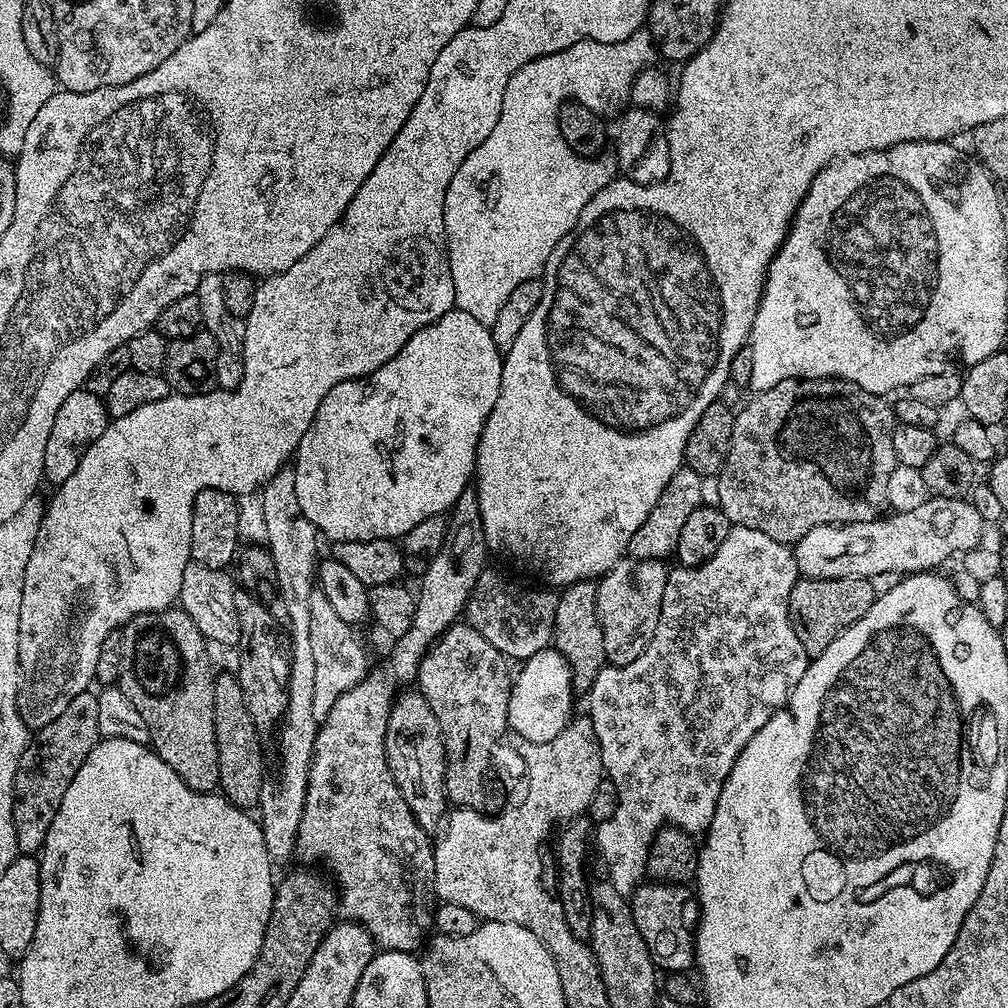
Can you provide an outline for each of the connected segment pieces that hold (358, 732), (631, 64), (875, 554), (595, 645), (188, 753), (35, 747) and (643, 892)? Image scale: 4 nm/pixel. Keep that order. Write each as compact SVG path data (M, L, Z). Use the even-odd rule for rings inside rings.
M469 486L466 490L462 490L462 494L458 498L458 502L454 502L454 506L447 513L448 517L448 533L446 534L446 542L442 542L442 550L438 550L434 562L430 562L428 569L419 577L420 592L415 593L416 609L414 610L414 622L410 626L410 630L406 630L406 634L395 637L392 653L381 662L380 668L373 667L365 676L362 682L358 682L358 686L354 686L350 690L346 690L346 694L342 694L338 698L338 702L334 702L330 714L326 714L326 718L319 721L316 729L316 741L314 742L314 754L310 762L310 774L308 775L308 785L306 786L306 806L302 806L302 822L298 822L298 838L296 839L295 859L301 865L312 866L315 860L321 860L324 863L323 871L334 881L335 887L338 889L338 912L345 921L354 924L363 924L365 930L372 935L372 941L381 949L389 952L411 952L419 953L425 947L426 941L429 939L430 933L434 928L434 917L438 907L438 897L436 887L434 886L434 854L432 853L434 844L430 839L429 833L422 830L422 826L418 826L416 815L410 810L410 806L406 806L406 798L402 798L402 794L398 790L398 786L394 782L394 778L390 774L390 766L386 758L386 746L384 745L384 735L386 734L386 726L390 722L390 710L392 702L396 699L398 693L405 686L417 679L420 675L420 663L429 648L439 640L440 636L447 630L449 626L457 623L465 615L468 607L468 599L474 590L474 586L478 582L480 575L486 571L484 564L490 559L488 544L484 540L484 531L482 530L482 512L478 510L478 494L475 487Z
M647 30L630 34L630 38L613 44L583 40L574 46L566 46L566 50L546 54L543 60L535 60L522 66L510 78L510 82L506 82L506 94L502 94L502 114L498 114L498 123L495 124L494 130L490 130L490 138L486 138L486 142L482 142L482 146L478 146L470 154L466 154L462 166L458 166L454 178L450 178L450 186L446 190L444 238L448 250L450 274L454 278L455 307L460 308L466 314L471 314L474 318L478 318L478 322L490 326L494 322L494 318L498 318L498 310L502 310L506 298L510 298L510 294L515 288L522 286L522 282L527 280L543 277L546 262L550 258L550 254L554 254L554 246L558 246L558 242L562 242L562 238L566 238L566 234L578 222L578 214L582 214L582 206L586 206L586 202L590 202L590 198L594 198L594 194L598 194L598 190L605 188L611 180L617 179L618 176L618 165L611 155L580 156L574 150L570 150L570 146L566 146L566 142L558 130L560 105L565 102L575 102L586 106L591 112L597 114L619 113L629 103L628 95L632 89L634 78L643 68L647 68L653 63L652 56L656 55L657 50L656 45L652 43L652 33ZM546 65L552 66L548 72L548 92L544 92L544 66Z
M938 496L922 502L918 510L892 512L883 518L866 522L814 526L814 530L810 530L794 545L796 571L801 577L810 580L858 578L859 576L877 578L876 576L884 576L887 572L900 572L896 574L930 572L939 569L939 564L946 563L951 556L959 557L971 548L977 547L981 543L980 535L983 534L984 528L986 528L986 522L978 514L976 507L972 505L971 499L955 500Z
M593 581L574 582L557 595L552 644L572 668L573 693L586 694L592 688L594 678L598 678L601 668L606 664L602 626L598 622L596 584Z
M173 606L163 608L161 612L138 614L128 621L120 636L122 650L122 666L118 687L130 702L134 702L134 710L142 714L146 722L146 730L152 751L157 752L195 792L216 792L220 787L218 774L218 742L214 734L214 671L208 665L208 652L204 635L194 626L183 608Z
M92 690L73 698L70 706L66 706L66 710L62 710L54 722L35 729L20 759L12 791L12 821L17 853L36 854L43 848L46 834L50 834L50 822L54 822L58 806L62 806L66 786L70 786L78 766L86 762L90 750L94 750L101 739L98 702L96 692Z
M644 882L630 897L634 926L646 942L646 950L664 974L684 974L696 958L696 926L700 923L700 901L687 884Z

